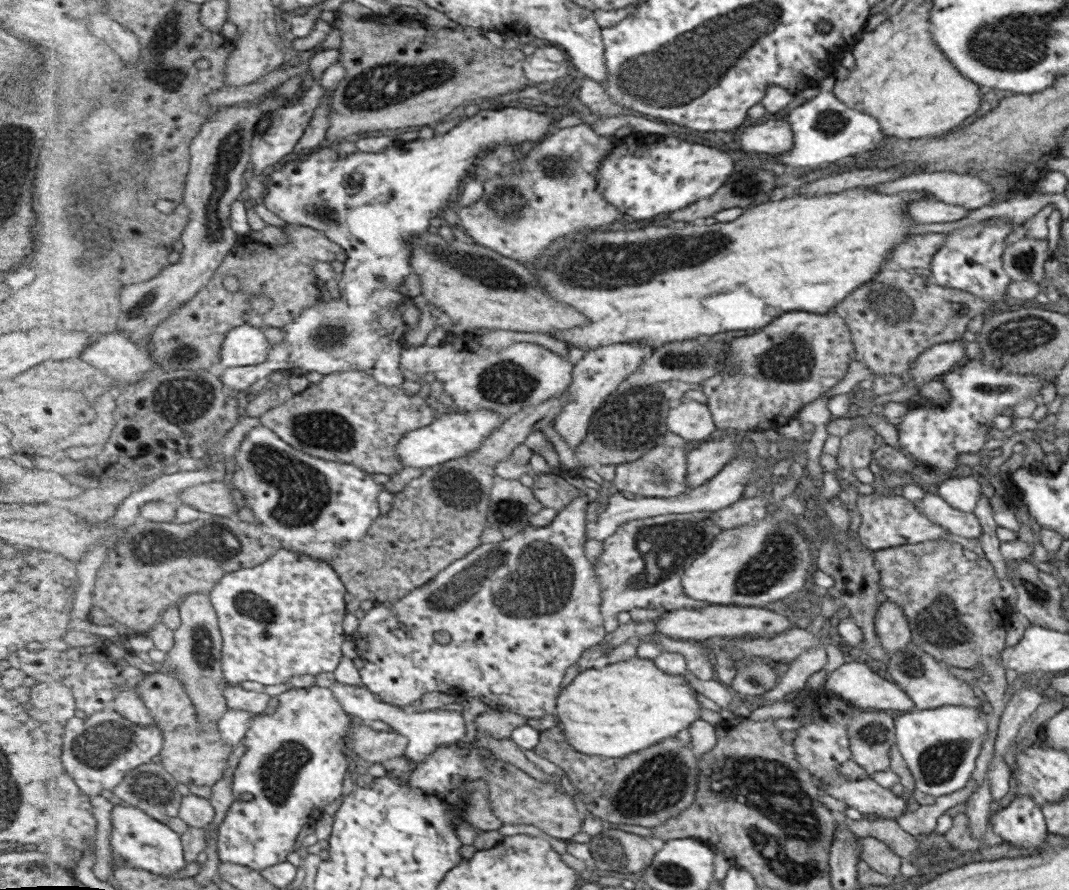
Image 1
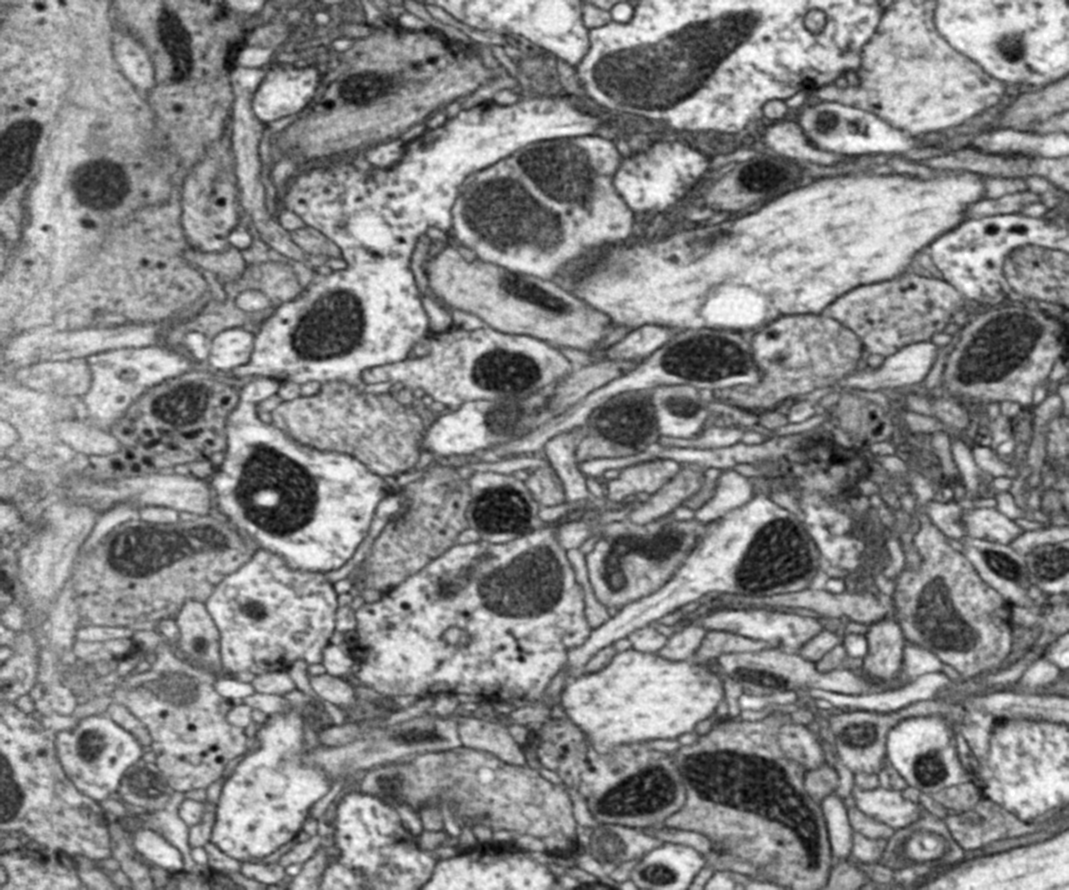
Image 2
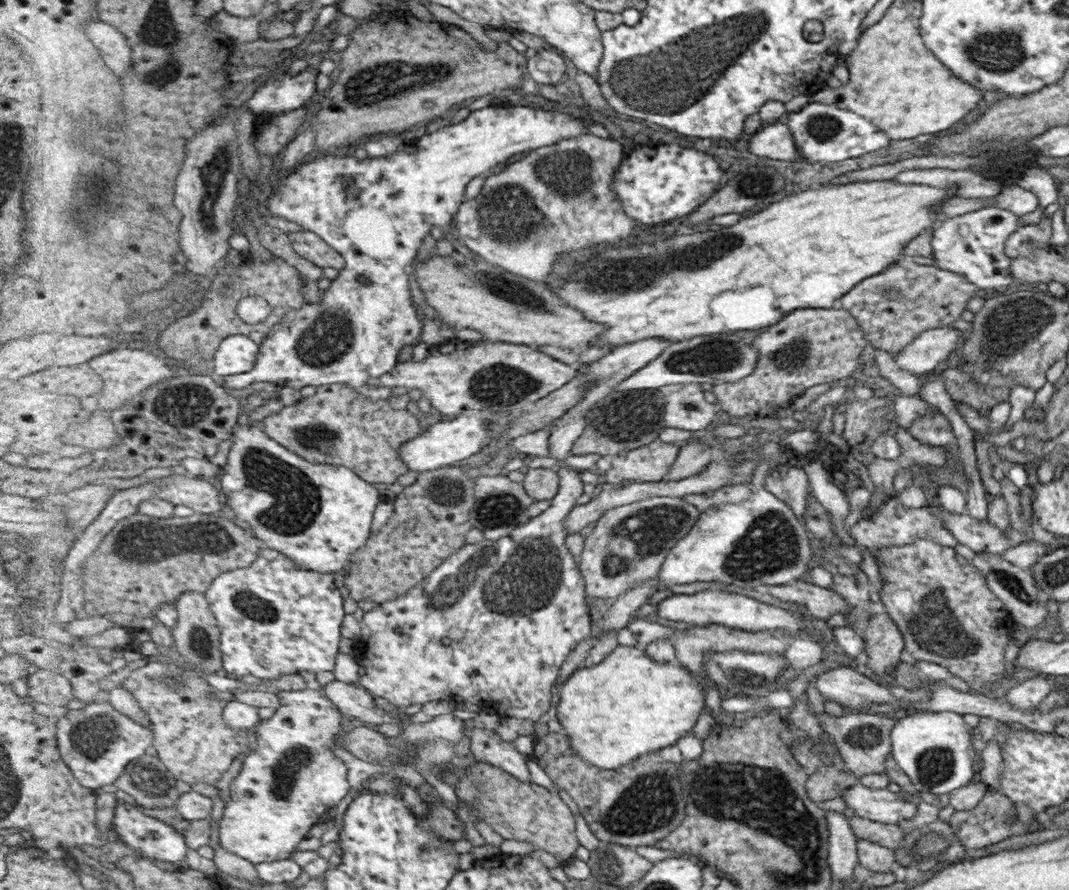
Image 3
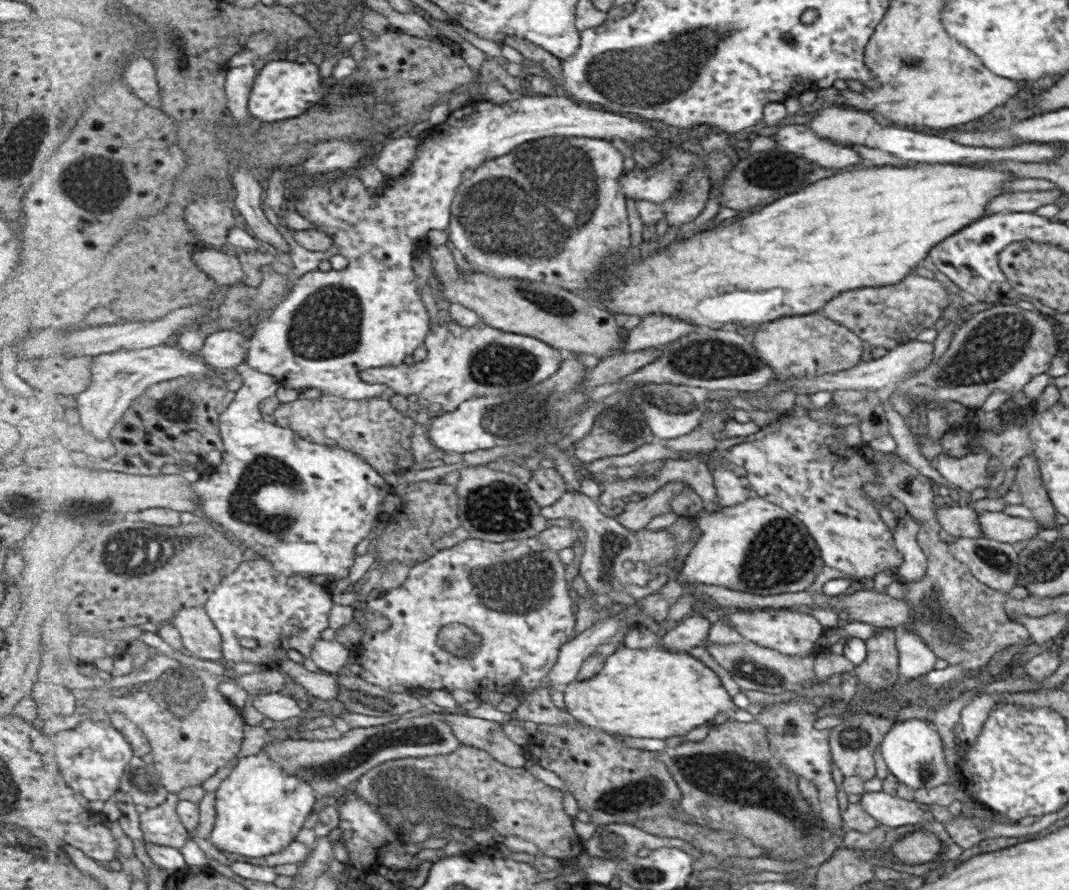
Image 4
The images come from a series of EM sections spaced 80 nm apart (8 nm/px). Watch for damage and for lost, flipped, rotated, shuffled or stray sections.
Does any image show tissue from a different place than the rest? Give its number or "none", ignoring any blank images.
none

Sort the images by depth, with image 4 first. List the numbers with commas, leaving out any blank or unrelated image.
4, 2, 3, 1

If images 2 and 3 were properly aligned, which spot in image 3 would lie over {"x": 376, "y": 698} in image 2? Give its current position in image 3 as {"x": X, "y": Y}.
{"x": 382, "y": 703}

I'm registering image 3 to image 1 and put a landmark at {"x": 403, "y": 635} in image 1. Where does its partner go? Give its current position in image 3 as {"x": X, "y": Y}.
{"x": 405, "y": 641}

